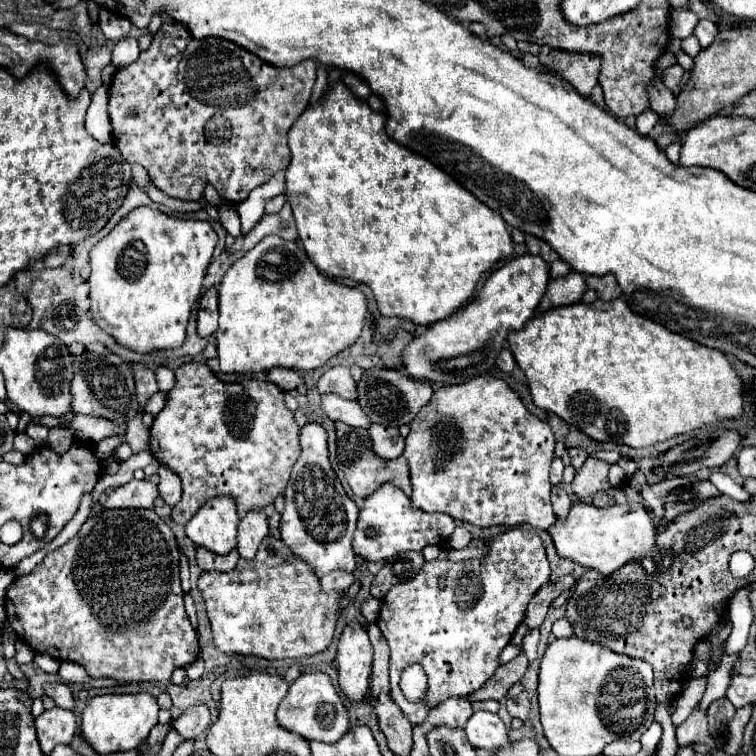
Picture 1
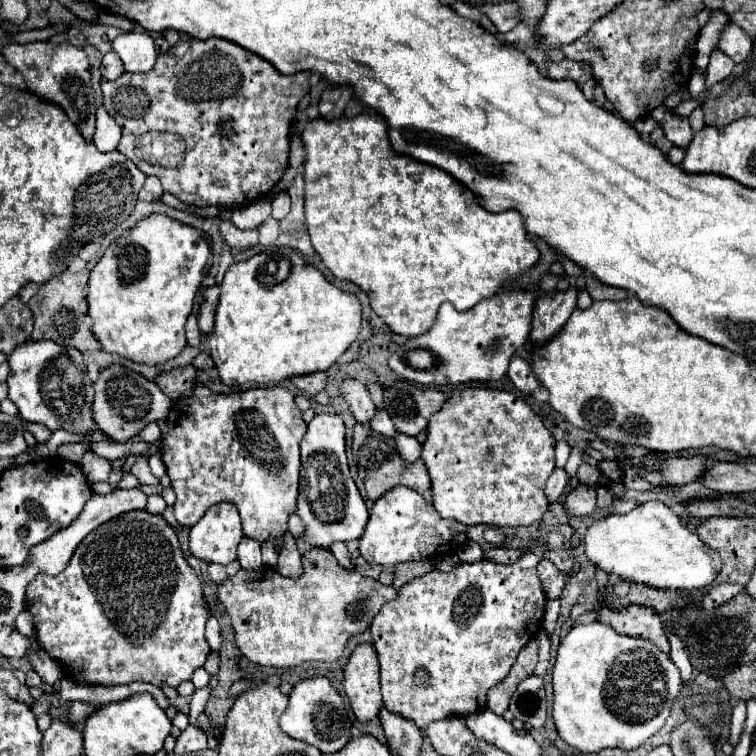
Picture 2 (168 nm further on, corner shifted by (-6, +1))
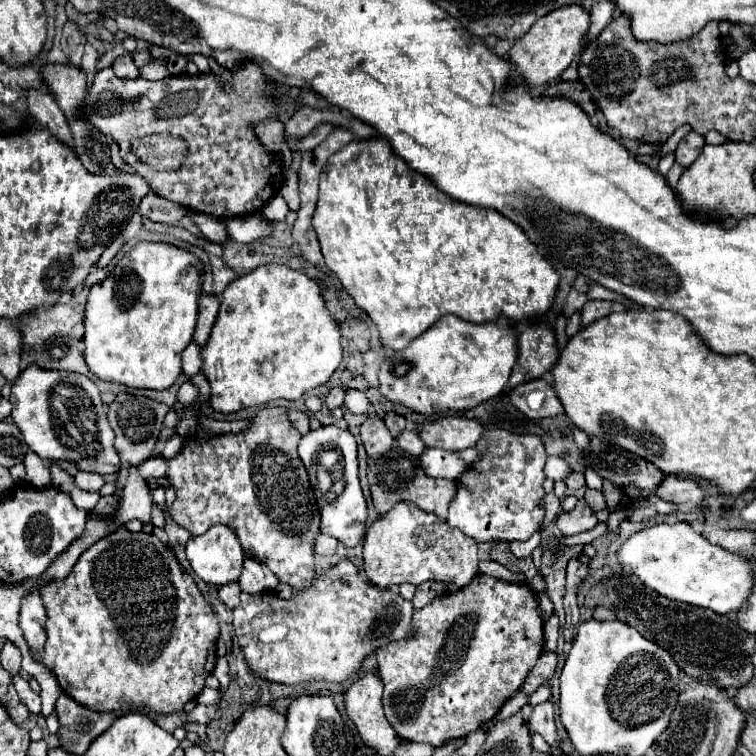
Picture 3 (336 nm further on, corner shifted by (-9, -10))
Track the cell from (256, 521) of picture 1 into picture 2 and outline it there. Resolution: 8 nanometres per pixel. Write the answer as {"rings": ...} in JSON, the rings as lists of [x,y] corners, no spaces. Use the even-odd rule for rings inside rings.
{"rings":[[[243,536],[241,544],[239,544],[239,556],[237,556],[241,568],[253,570],[253,568],[261,568],[261,544],[257,540],[251,540],[247,536]]]}

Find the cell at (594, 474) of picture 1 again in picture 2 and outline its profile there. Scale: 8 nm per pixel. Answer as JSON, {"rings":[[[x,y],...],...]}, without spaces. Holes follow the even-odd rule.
{"rings":[[[579,484],[567,494],[567,510],[573,516],[585,516],[595,510],[595,498],[597,498],[597,484]]]}

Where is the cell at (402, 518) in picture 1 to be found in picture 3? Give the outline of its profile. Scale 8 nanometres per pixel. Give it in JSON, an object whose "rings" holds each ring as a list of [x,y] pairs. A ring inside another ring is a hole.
{"rings":[[[398,503],[390,513],[374,521],[364,535],[364,573],[380,589],[426,581],[454,583],[466,587],[478,575],[476,541],[458,529],[450,529],[434,513],[418,509],[414,503]]]}

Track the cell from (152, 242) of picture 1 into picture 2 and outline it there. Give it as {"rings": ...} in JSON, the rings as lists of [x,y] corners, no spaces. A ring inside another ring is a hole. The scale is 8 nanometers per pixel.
{"rings":[[[151,214],[141,218],[127,234],[115,240],[91,270],[87,292],[89,316],[93,318],[91,330],[103,348],[143,364],[163,364],[175,358],[187,346],[185,322],[191,314],[193,298],[205,274],[209,272],[209,256],[211,246],[207,234],[165,214]]]}

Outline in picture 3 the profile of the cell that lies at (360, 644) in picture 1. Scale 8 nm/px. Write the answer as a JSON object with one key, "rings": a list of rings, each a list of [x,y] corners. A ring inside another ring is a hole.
{"rings":[[[368,673],[346,691],[346,715],[356,725],[366,747],[376,749],[378,755],[392,755],[400,739],[392,731],[382,711],[382,681]]]}

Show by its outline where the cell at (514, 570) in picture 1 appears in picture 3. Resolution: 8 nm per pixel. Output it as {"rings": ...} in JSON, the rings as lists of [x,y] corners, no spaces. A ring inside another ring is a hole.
{"rings":[[[476,575],[470,585],[456,595],[434,599],[424,609],[414,611],[416,637],[392,641],[376,651],[378,675],[384,683],[384,713],[396,735],[410,743],[428,743],[434,749],[450,739],[466,737],[484,721],[490,721],[532,671],[544,651],[542,619],[534,593],[528,585],[514,585],[494,577]]]}

